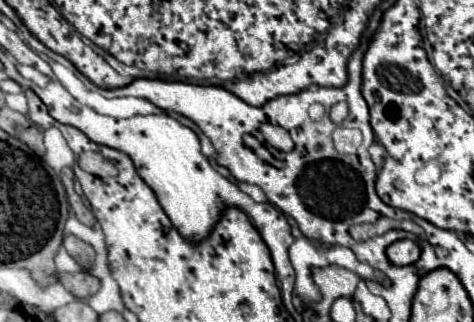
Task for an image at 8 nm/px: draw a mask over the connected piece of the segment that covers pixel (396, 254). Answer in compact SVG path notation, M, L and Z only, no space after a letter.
M397 240L387 248L387 256L395 266L409 266L421 256L421 248L415 240Z

